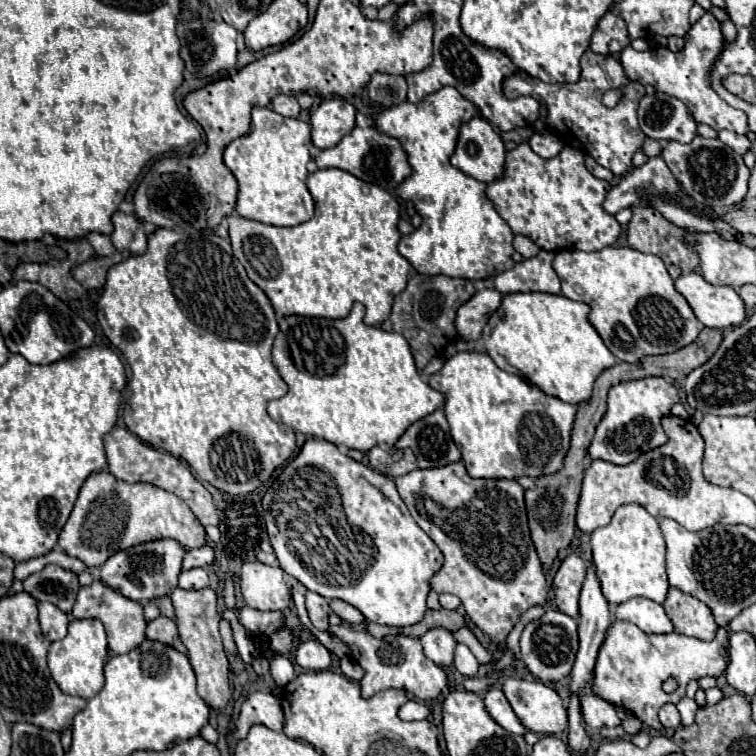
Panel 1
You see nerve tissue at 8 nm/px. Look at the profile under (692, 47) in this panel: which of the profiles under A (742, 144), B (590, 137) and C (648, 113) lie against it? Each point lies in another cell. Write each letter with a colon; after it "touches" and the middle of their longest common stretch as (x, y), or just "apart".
A: touches (732, 130)
B: touches (626, 73)
C: touches (682, 102)

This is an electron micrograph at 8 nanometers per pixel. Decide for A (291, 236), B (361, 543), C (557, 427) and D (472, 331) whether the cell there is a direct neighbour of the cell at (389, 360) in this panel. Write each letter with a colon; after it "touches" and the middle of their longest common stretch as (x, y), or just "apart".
A: touches (336, 318)
B: touches (325, 440)
C: touches (436, 390)
D: apart

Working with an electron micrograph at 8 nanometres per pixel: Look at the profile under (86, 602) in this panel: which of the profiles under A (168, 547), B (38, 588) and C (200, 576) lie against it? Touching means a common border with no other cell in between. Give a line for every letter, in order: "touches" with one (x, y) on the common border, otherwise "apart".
A: touches (118, 591)
B: touches (75, 600)
C: apart

